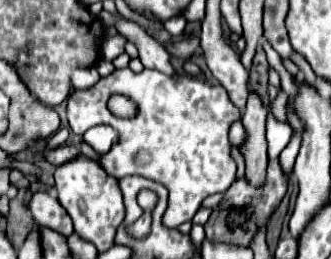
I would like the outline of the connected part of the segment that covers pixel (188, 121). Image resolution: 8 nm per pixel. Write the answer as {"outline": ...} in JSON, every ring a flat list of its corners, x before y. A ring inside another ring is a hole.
{"outline":[[129,68,115,70,95,86,75,90,69,96,67,120,76,135,83,135,99,124,109,124,119,132,119,144,101,156,101,166,115,178,139,174,169,188,169,206,163,214,167,228,191,222,207,196,225,192,235,180,235,162,229,154,229,126,239,120,239,110,223,86,211,86,205,80,189,76,169,78,159,70,147,68,141,74],[111,94,127,94,133,98,139,106,137,118,113,116,107,108]]}

